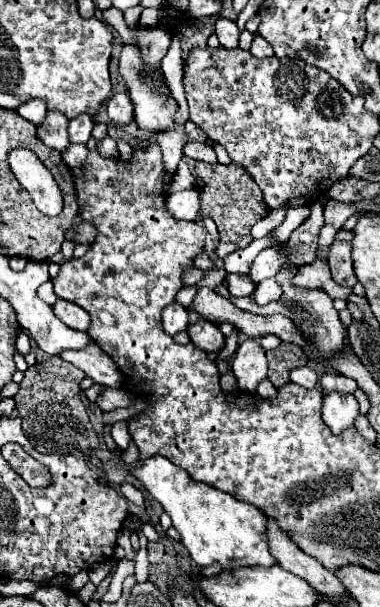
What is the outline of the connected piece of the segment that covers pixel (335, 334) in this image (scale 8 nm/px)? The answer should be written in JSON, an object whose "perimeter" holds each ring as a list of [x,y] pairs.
{"perimeter":[[[286,265],[278,275],[278,283],[282,283],[284,287],[284,297],[280,301],[274,301],[270,305],[264,305],[264,307],[258,307],[256,313],[260,315],[274,315],[274,313],[282,313],[286,317],[290,317],[298,329],[308,337],[308,343],[312,345],[312,349],[318,349],[318,351],[330,351],[330,353],[338,353],[344,349],[346,345],[346,329],[342,327],[340,319],[338,319],[338,311],[334,309],[332,305],[332,299],[324,293],[324,291],[306,291],[306,289],[296,289],[290,285],[292,277],[298,273],[298,267],[292,267],[292,265]]]}

